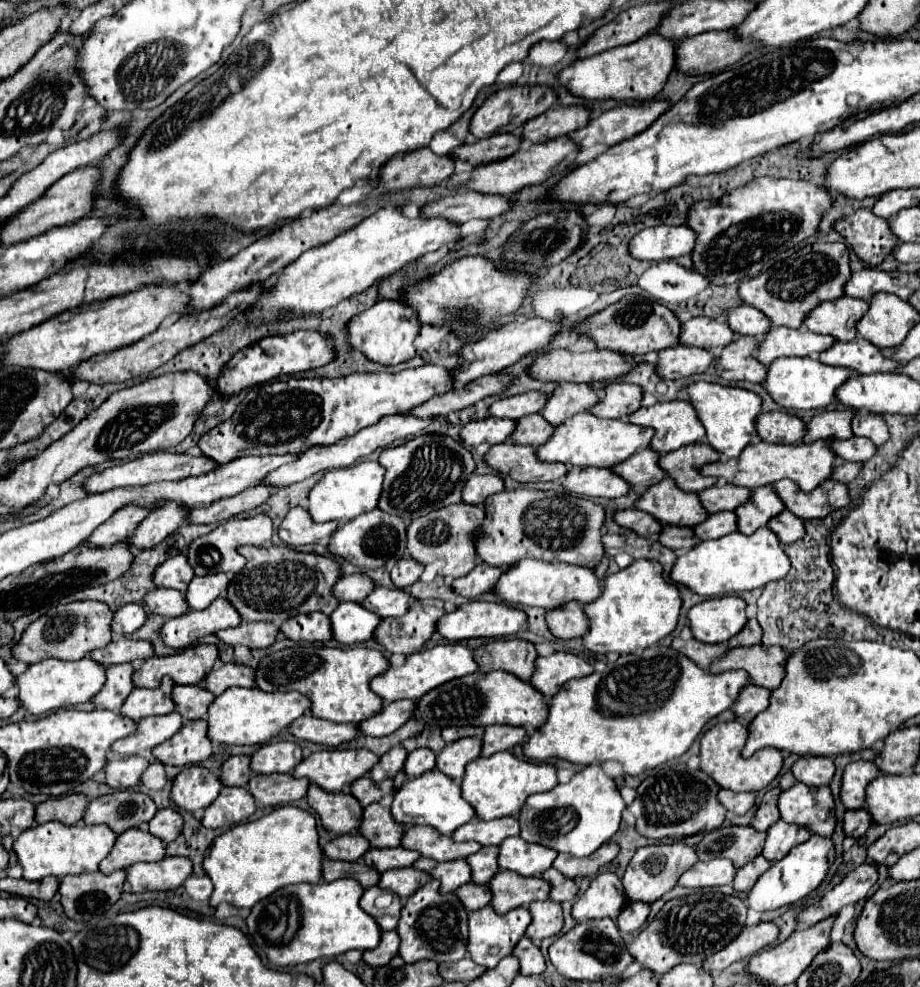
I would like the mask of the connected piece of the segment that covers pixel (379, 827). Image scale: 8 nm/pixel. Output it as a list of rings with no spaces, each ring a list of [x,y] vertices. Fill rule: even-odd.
[[[371,803],[363,811],[363,821],[359,833],[369,841],[371,847],[397,847],[403,835],[403,825],[395,823],[389,809],[383,809],[379,803]]]

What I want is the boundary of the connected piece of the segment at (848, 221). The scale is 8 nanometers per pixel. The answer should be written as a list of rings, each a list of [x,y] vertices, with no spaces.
[[[857,209],[853,215],[841,217],[833,229],[843,235],[855,255],[871,267],[877,267],[897,243],[887,221],[873,215],[871,209]]]

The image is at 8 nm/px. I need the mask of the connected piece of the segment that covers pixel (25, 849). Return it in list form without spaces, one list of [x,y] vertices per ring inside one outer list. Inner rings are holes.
[[[59,821],[35,825],[23,831],[15,843],[13,851],[17,853],[17,863],[23,867],[23,879],[39,881],[47,875],[62,879],[66,875],[79,875],[97,871],[101,859],[107,857],[111,847],[115,845],[117,835],[107,825],[75,825],[67,827]]]

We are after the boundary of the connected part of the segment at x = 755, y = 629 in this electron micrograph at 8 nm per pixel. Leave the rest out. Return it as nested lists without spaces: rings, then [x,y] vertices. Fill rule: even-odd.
[[[755,617],[747,619],[747,625],[735,637],[731,637],[727,643],[729,643],[731,649],[739,647],[739,645],[757,645],[757,643],[761,643],[761,627],[759,627],[757,619]]]

